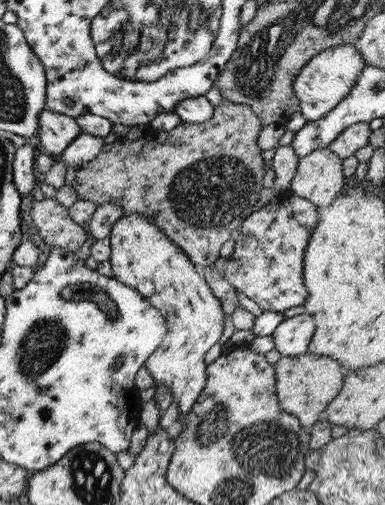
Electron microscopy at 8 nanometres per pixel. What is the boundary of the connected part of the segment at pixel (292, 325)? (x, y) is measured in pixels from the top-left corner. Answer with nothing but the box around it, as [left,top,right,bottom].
[270,313,315,356]

